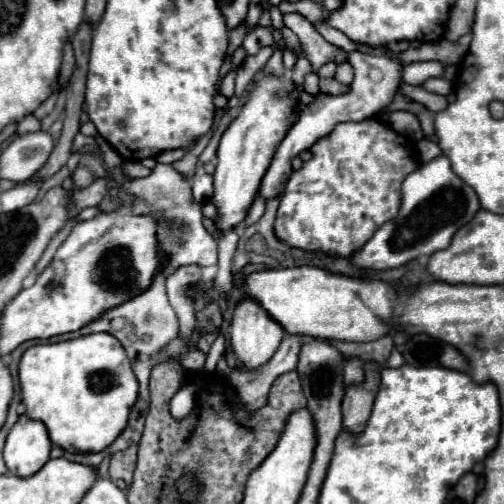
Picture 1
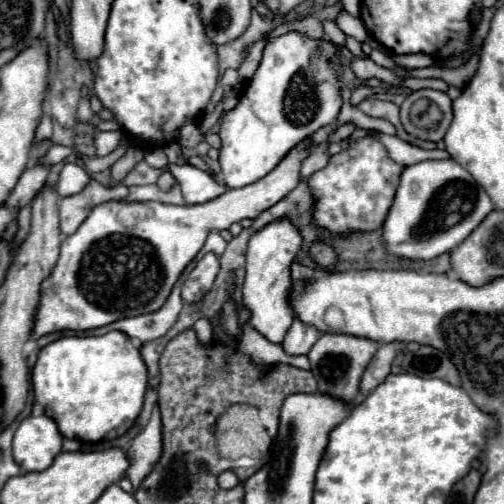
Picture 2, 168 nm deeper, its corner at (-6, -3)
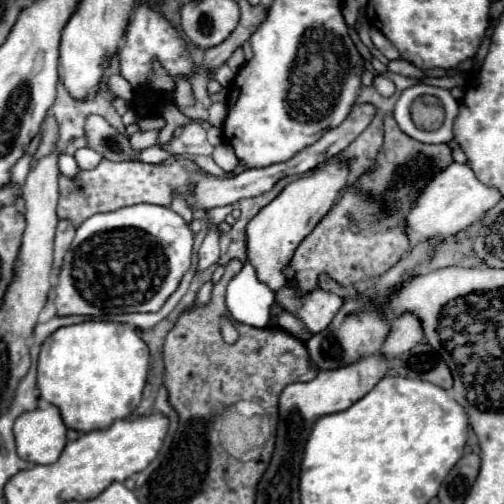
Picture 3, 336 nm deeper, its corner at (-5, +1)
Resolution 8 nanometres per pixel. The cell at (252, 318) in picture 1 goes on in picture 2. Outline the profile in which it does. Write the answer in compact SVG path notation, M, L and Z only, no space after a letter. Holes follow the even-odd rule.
M278 220L256 232L248 242L246 252L246 280L242 288L242 308L250 312L248 324L266 340L280 344L294 322L294 312L288 304L288 294L294 286L290 278L290 264L300 250L302 238L288 220Z

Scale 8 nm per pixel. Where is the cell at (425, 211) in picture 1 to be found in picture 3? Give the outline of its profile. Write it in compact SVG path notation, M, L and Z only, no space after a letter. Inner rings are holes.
M453 162L443 172L435 174L433 180L419 194L417 202L409 212L407 224L419 236L453 236L479 222L485 216L485 212L489 212L501 198L501 192L497 192L497 188L493 186L481 184L481 180L477 180L469 166Z

